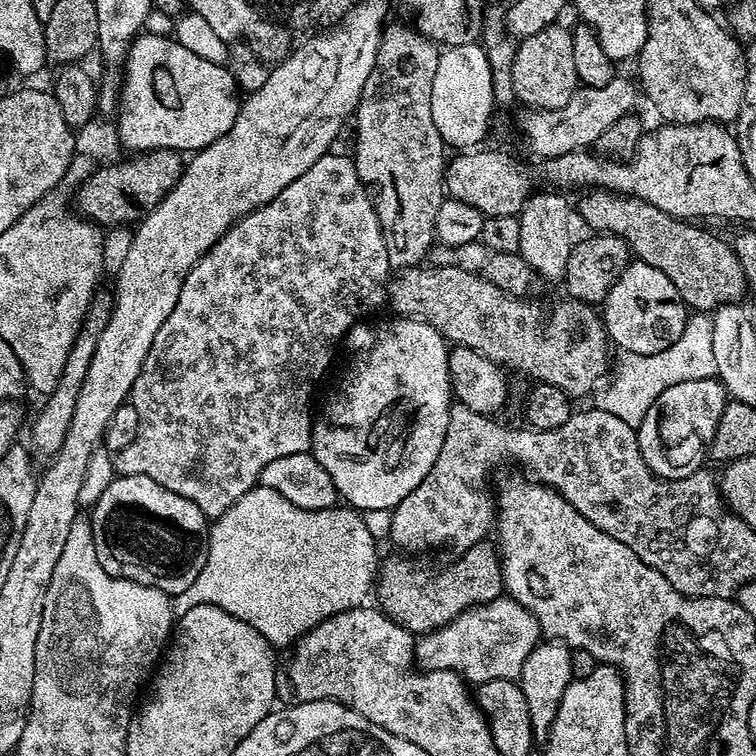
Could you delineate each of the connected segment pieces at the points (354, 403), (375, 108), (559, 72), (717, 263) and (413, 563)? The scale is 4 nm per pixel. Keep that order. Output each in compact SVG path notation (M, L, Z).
M391 318L384 320L381 324L368 324L361 322L353 326L346 337L346 348L348 344L348 365L340 376L340 389L324 404L324 409L319 409L318 415L312 421L312 456L322 464L322 470L330 474L330 482L334 482L339 499L345 505L357 510L368 512L384 512L396 508L426 474L430 474L430 466L434 466L434 458L438 458L438 450L442 450L442 438L446 438L446 422L450 418L450 410L454 403L452 394L452 383L450 382L450 370L448 369L449 345L434 326L430 326L421 320L411 318Z
M389 23L380 39L378 58L374 58L374 70L370 70L366 86L362 86L362 98L354 113L356 173L376 206L378 222L386 242L388 267L392 270L414 268L425 263L436 240L438 206L442 206L446 199L446 145L434 126L430 112L430 96L433 93L434 74L437 73L440 53L436 41L424 36L419 27Z
M555 22L539 30L530 37L521 39L516 46L514 66L512 67L513 97L517 96L529 109L545 108L554 110L566 106L576 93L578 81L574 70L574 38L572 28L563 28L560 22Z
M589 188L583 193L584 196L580 200L580 216L589 224L591 231L596 234L611 234L614 236L620 236L623 240L628 241L628 247L634 253L636 260L646 262L650 266L654 266L658 270L662 270L662 274L666 274L666 278L670 278L670 282L674 282L674 290L678 290L678 294L683 298L685 304L689 309L695 310L700 314L711 314L720 308L723 304L735 304L743 301L745 298L744 290L746 291L746 283L743 274L743 268L741 262L735 256L735 250L732 248L731 243L727 239L725 241L720 236L715 236L712 232L707 232L704 228L699 228L699 223L689 222L686 220L679 220L677 216L671 216L666 214L662 210L658 210L658 206L650 206L650 202L645 200L639 200L636 196L621 196L618 192L608 192L605 188Z
M481 542L463 549L460 556L453 564L448 564L445 568L440 568L437 572L431 572L424 564L419 564L416 560L403 560L396 556L393 560L388 560L379 565L378 579L374 584L374 596L377 596L378 607L385 616L401 624L413 634L423 634L434 631L436 628L449 624L454 617L462 614L467 608L476 604L486 603L499 597L502 592L503 580L500 574L500 558L495 543Z

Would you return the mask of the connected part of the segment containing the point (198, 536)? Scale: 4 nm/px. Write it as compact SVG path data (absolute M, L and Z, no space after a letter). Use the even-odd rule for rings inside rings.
M117 475L110 486L106 486L102 498L92 505L90 519L94 554L98 554L98 566L102 566L106 574L157 588L171 598L190 590L190 586L194 586L194 578L198 578L198 574L202 574L202 566L206 566L209 517L204 516L190 498L182 498L182 494L166 490L166 486L158 486L154 478Z

